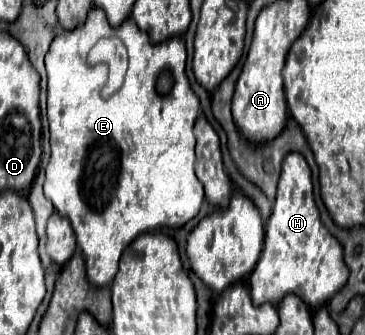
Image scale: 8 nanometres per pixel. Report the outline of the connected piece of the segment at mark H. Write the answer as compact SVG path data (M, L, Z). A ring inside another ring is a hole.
M291 152L283 160L273 214L265 226L263 252L249 276L251 298L257 306L263 302L277 306L285 294L297 294L311 308L319 308L347 284L347 278L349 270L345 264L343 246L321 222L313 198L311 168L299 152Z

